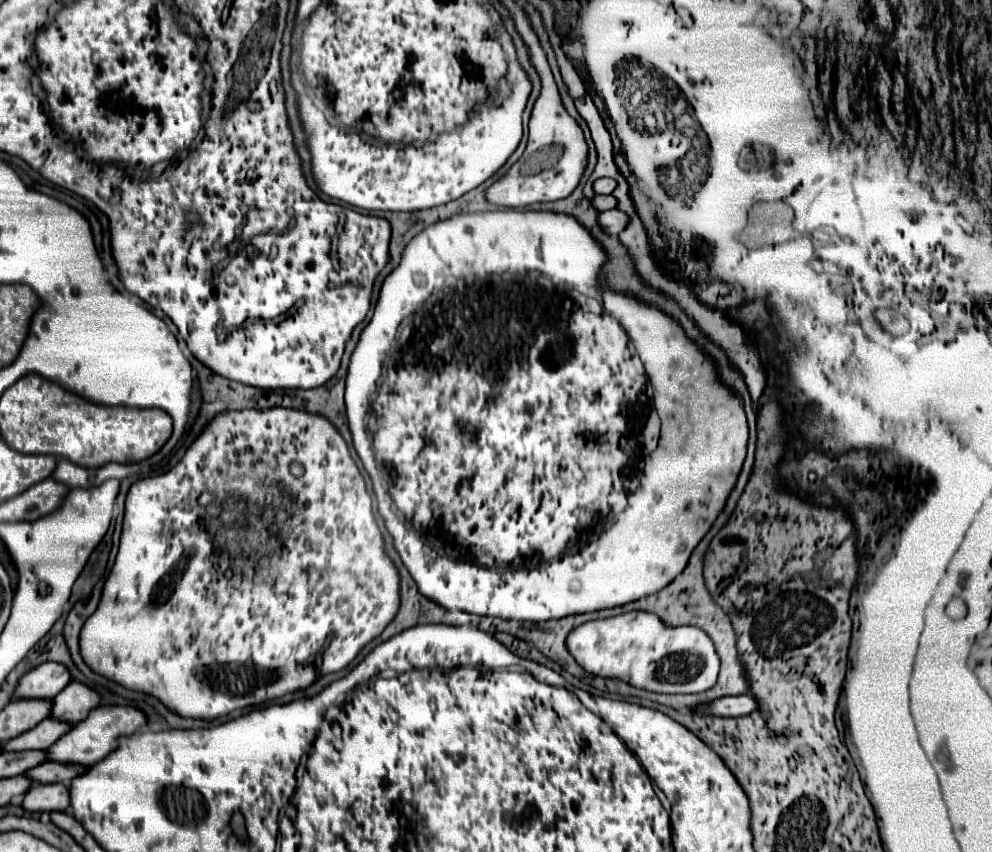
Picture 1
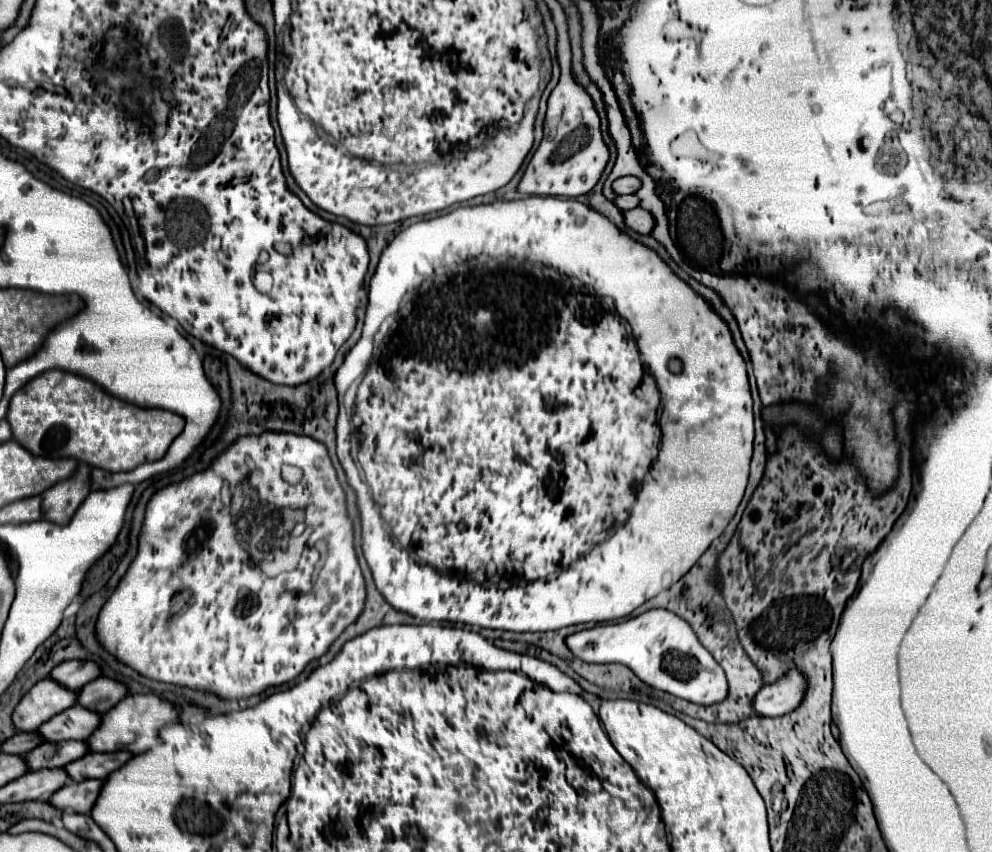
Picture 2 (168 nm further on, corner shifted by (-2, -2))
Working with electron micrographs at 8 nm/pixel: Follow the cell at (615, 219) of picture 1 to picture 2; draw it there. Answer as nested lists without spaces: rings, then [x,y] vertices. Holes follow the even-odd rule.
[[[633,208],[633,210],[623,212],[623,220],[625,220],[627,228],[631,228],[639,234],[649,234],[651,226],[653,226],[651,214],[647,214],[643,208]]]

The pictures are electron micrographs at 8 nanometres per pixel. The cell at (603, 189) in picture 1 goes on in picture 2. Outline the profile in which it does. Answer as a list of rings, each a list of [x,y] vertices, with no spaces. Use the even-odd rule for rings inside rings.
[[[617,178],[613,182],[613,192],[615,194],[635,194],[635,190],[639,190],[639,180],[637,178]]]

